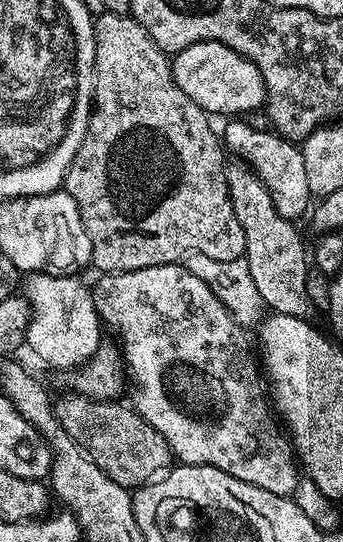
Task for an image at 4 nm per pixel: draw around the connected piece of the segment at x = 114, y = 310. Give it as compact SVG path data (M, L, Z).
M182 262L148 266L144 270L111 272L99 275L97 278L99 279L98 285L93 285L92 288L94 305L98 311L98 319L109 331L111 328L122 339L120 355L126 369L129 387L131 389L134 387L132 407L142 416L144 422L148 422L148 426L152 426L152 430L156 430L162 435L164 442L170 447L173 459L183 464L216 466L216 470L224 470L228 474L232 474L232 478L240 478L240 482L260 486L260 490L268 490L268 494L293 497L300 479L300 465L296 459L296 453L287 433L280 427L279 421L268 403L268 392L264 387L263 377L260 375L259 361L256 359L255 353L254 356L250 353L250 344L246 341L247 329L236 322L236 318L224 306L224 302L220 302L220 298L216 298L216 294L212 294L209 286L200 282L200 278L196 278L196 274L192 274L192 270L188 270L185 263Z

